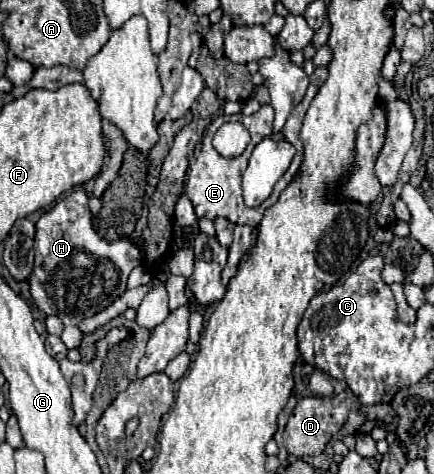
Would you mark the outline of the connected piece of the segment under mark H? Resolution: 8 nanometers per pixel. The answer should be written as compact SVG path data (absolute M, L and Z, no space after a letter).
M75 188L57 200L35 224L39 232L35 230L35 266L29 276L31 296L41 312L61 318L65 326L61 340L67 348L77 348L81 344L81 320L111 306L125 292L131 270L143 264L139 246L129 238L105 242L95 234L87 202L89 194L83 188Z

